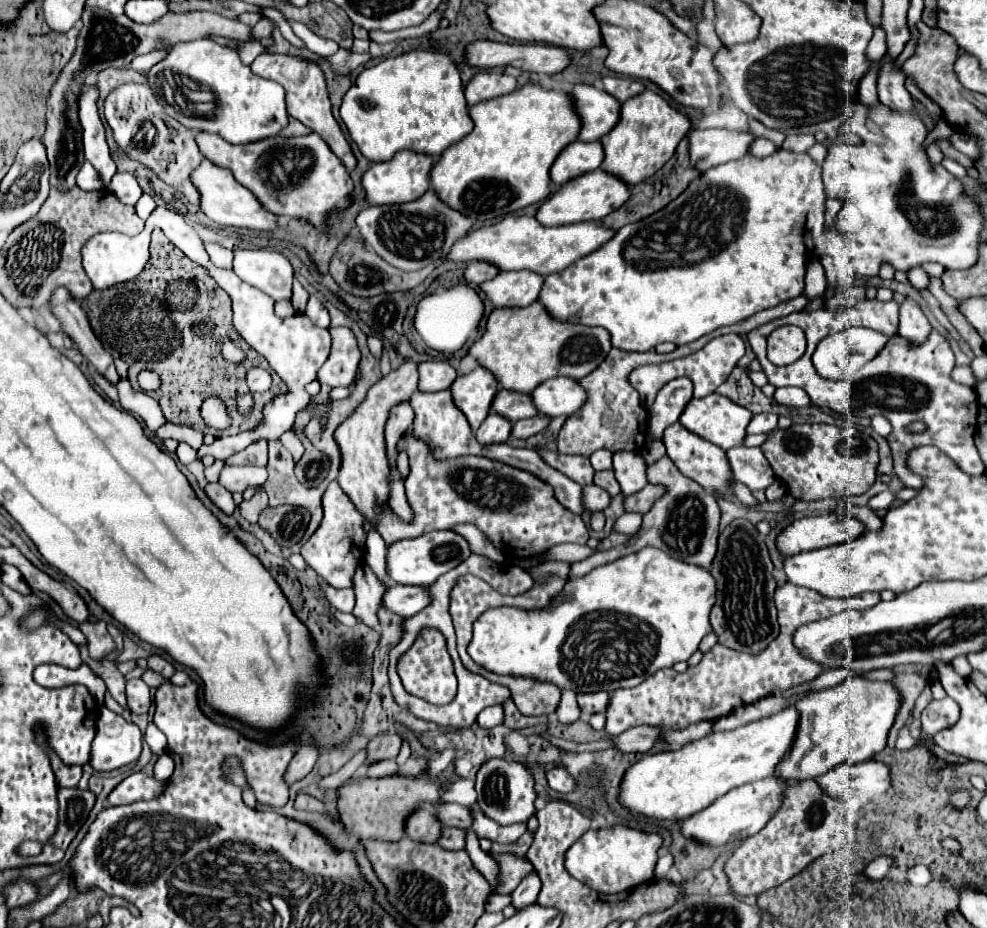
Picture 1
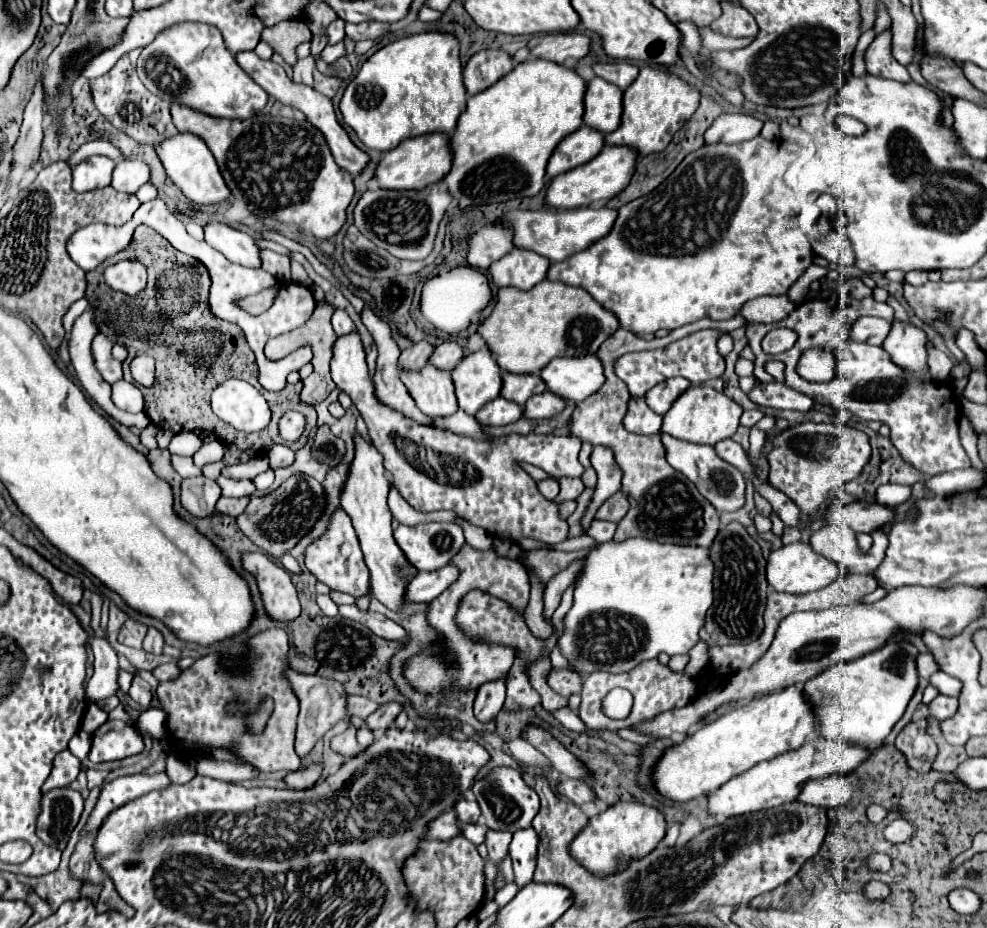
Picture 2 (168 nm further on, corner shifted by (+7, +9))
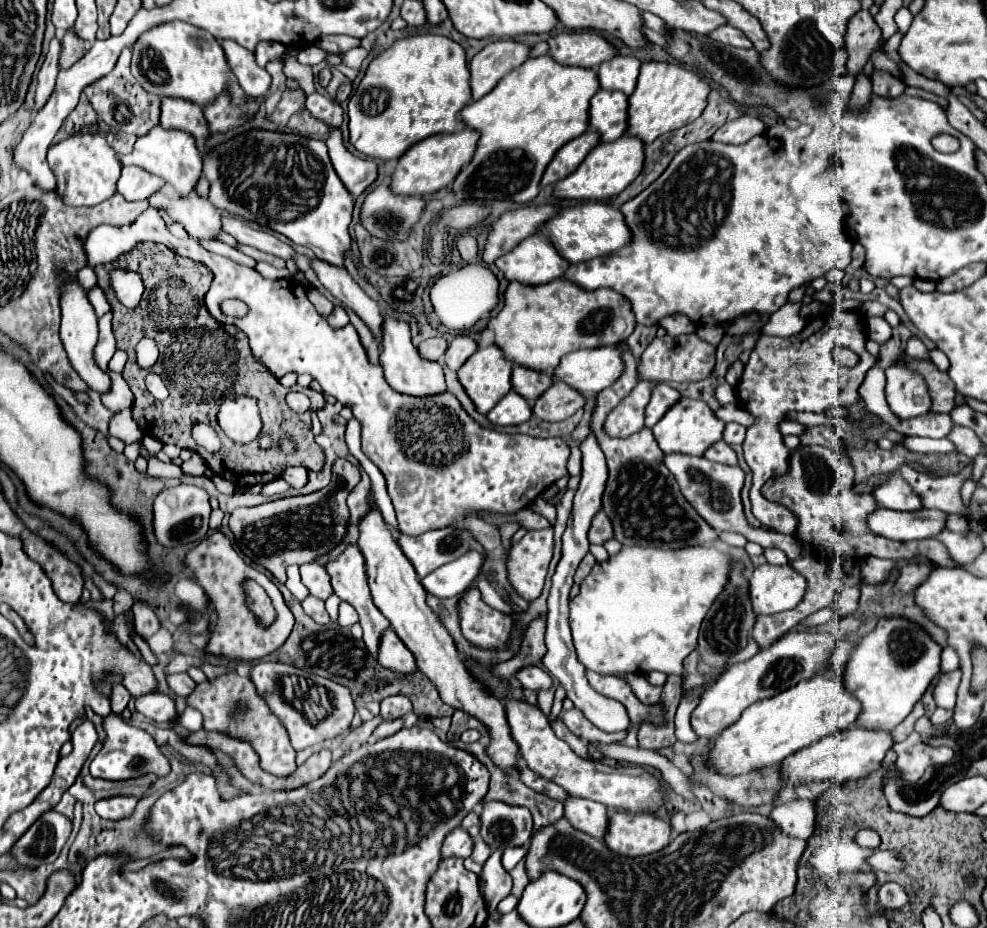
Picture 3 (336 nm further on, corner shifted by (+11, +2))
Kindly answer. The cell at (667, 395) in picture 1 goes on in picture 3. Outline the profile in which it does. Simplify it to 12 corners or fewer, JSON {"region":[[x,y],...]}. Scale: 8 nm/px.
{"region":[[666,383],[652,389],[646,405],[646,427],[652,429],[680,393]]}

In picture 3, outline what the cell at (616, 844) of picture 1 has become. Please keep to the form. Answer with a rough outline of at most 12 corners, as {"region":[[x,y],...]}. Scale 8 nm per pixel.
{"region":[[618,811],[604,843],[618,855],[664,849],[670,823],[648,813]]}

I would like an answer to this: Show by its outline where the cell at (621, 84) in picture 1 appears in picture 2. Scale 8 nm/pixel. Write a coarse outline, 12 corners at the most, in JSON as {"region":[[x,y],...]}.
{"region":[[630,62],[592,64],[596,76],[626,90],[638,76]]}

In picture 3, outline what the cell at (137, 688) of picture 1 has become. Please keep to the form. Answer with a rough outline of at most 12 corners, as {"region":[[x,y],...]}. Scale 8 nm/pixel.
{"region":[[160,693],[140,695],[136,711],[156,723],[176,717],[174,701]]}

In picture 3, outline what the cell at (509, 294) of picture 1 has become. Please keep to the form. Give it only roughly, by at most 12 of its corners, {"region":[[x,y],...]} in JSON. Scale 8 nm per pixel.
{"region":[[530,235],[496,259],[508,281],[534,287],[568,263],[546,237]]}

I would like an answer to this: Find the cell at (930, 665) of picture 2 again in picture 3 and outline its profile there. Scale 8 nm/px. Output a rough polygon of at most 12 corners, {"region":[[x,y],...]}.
{"region":[[952,647],[940,655],[940,673],[958,667],[958,655]]}

